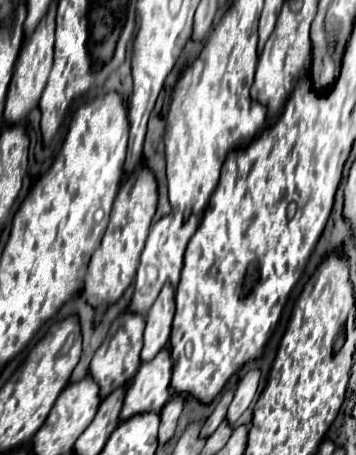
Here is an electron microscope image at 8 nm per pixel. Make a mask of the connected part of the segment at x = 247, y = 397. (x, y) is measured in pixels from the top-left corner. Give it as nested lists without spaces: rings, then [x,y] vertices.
[[[248,370],[238,388],[236,388],[236,394],[234,394],[234,400],[228,408],[228,422],[230,426],[242,416],[242,412],[252,404],[254,396],[256,396],[256,390],[258,390],[258,380],[260,380],[260,370]]]

